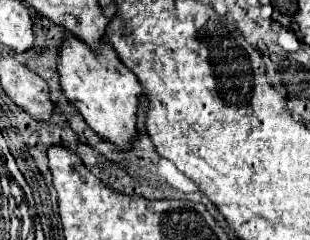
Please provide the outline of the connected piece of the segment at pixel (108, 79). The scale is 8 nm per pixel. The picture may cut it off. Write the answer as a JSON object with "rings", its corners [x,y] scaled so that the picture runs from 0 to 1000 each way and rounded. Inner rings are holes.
{"rings":[[[248,150],[203,158],[190,183],[184,258],[197,375],[216,400],[216,417],[261,467],[287,533],[319,567],[371,592],[384,617],[410,617],[442,567],[435,467],[448,400],[461,392],[461,367],[435,308],[384,250],[371,208],[332,167],[319,175],[319,200],[300,208]]]}

